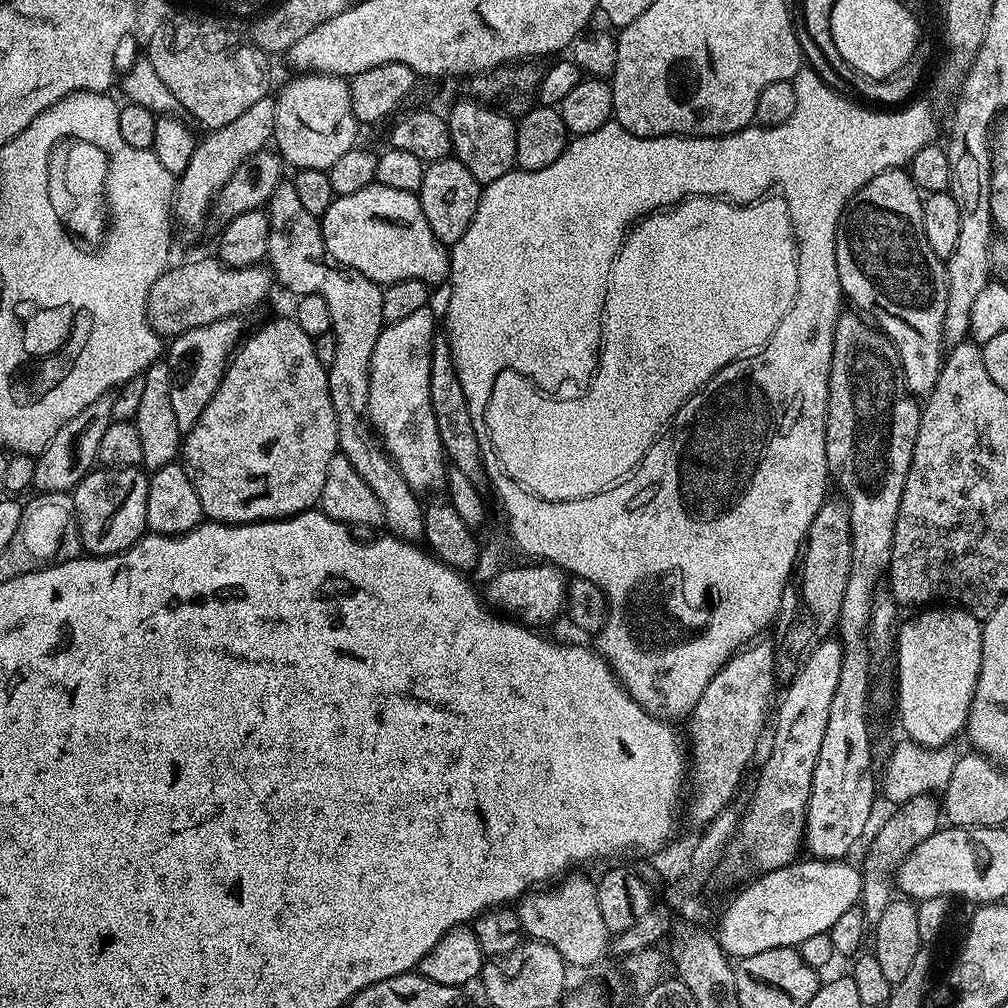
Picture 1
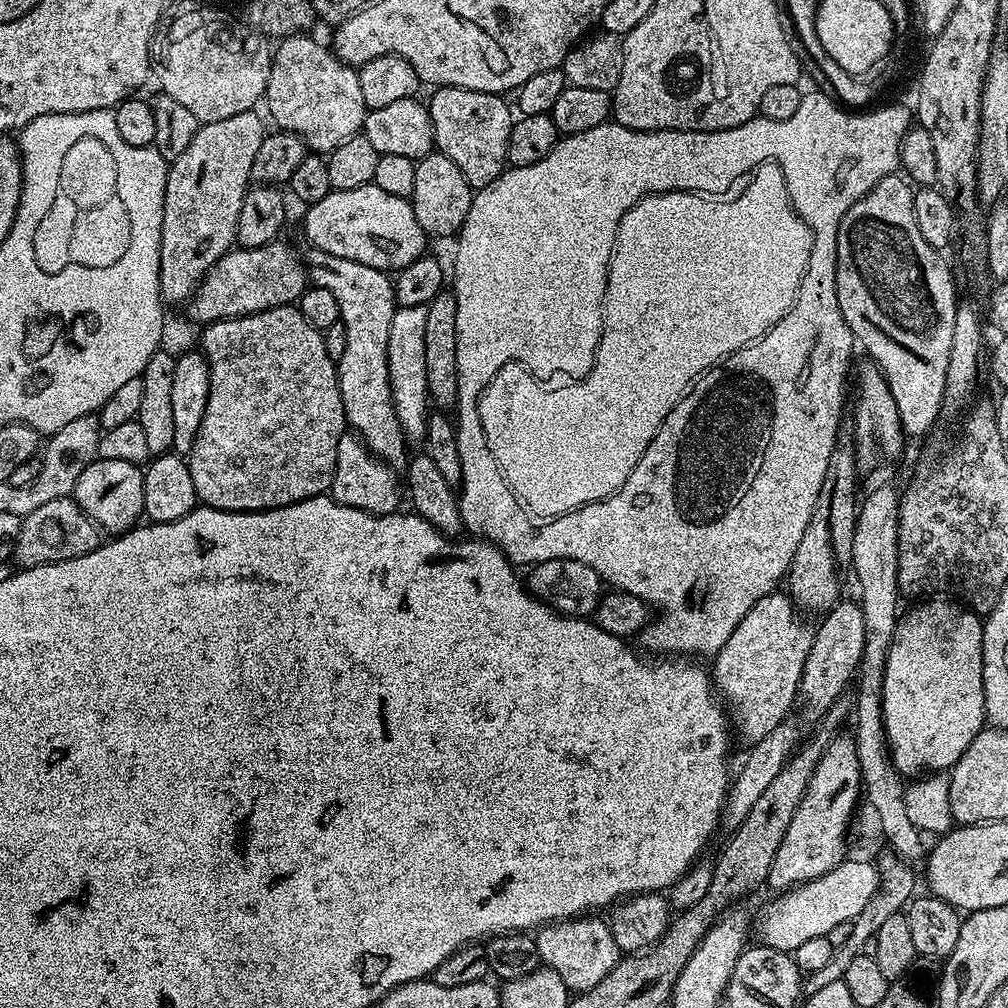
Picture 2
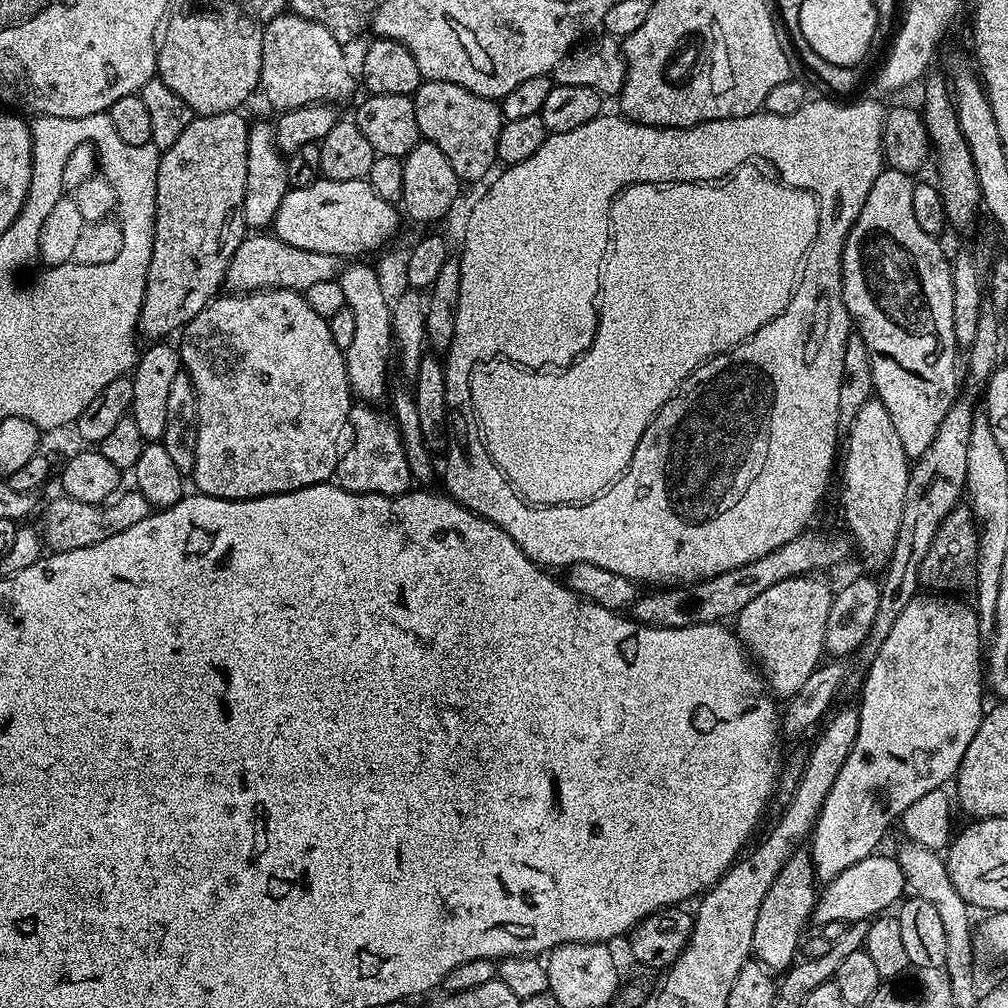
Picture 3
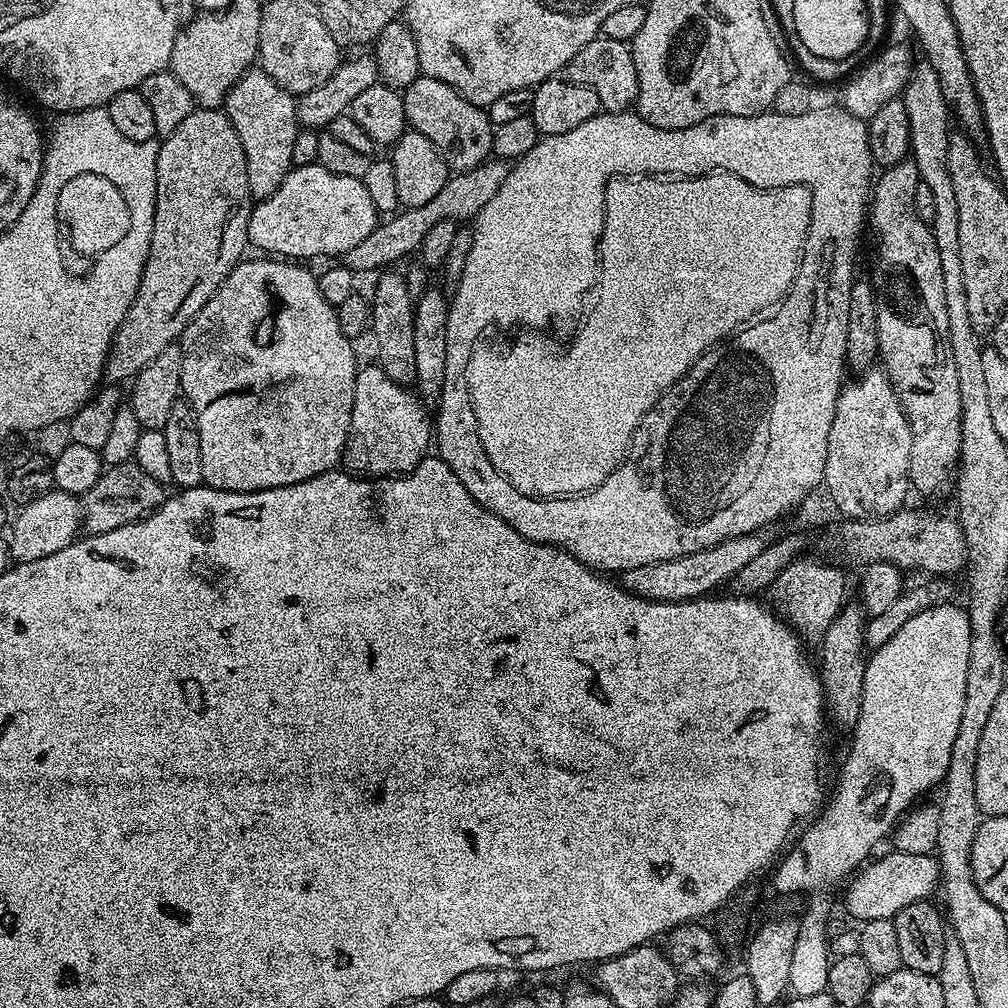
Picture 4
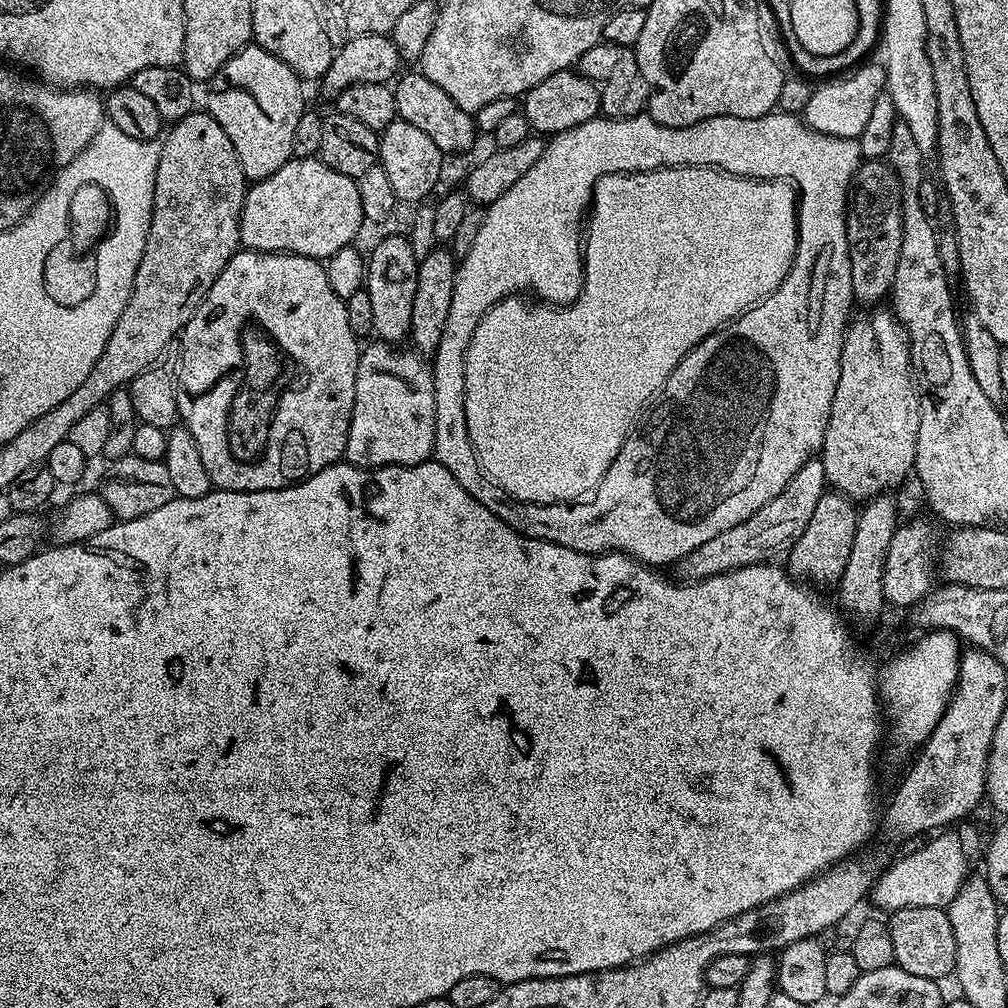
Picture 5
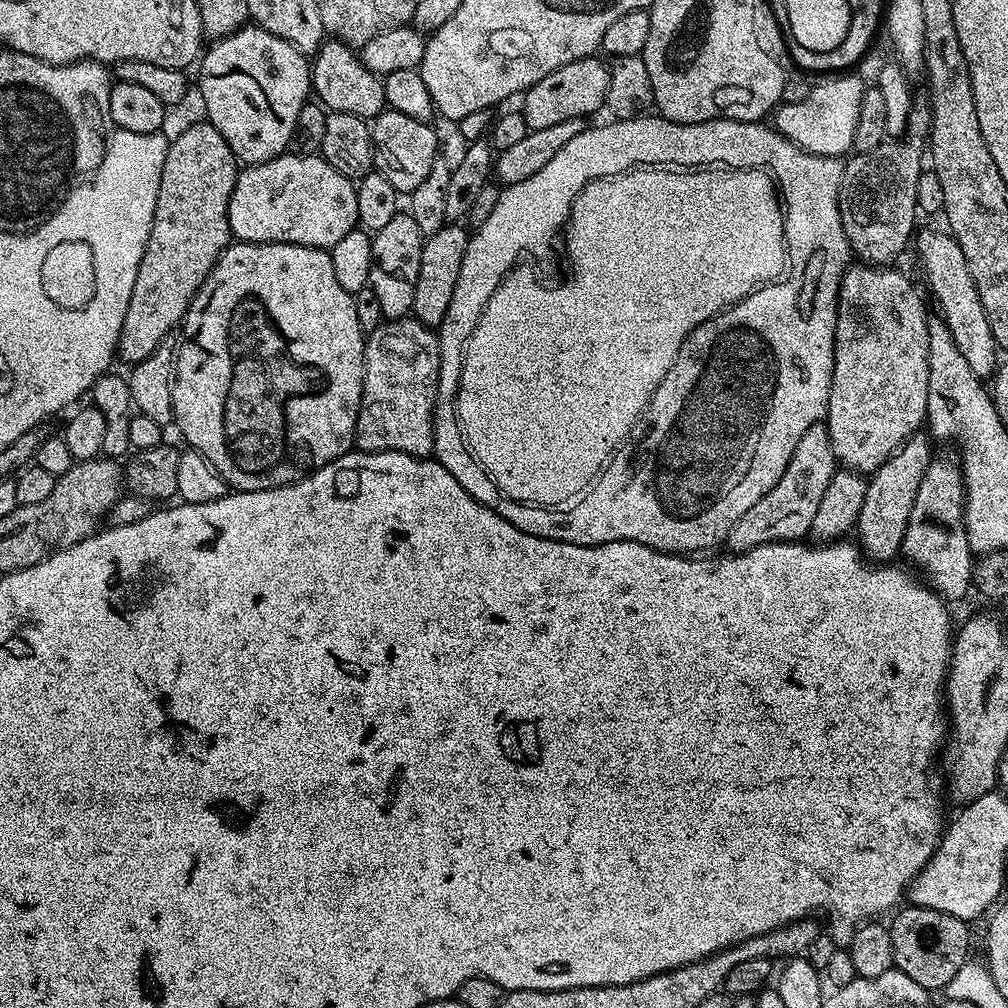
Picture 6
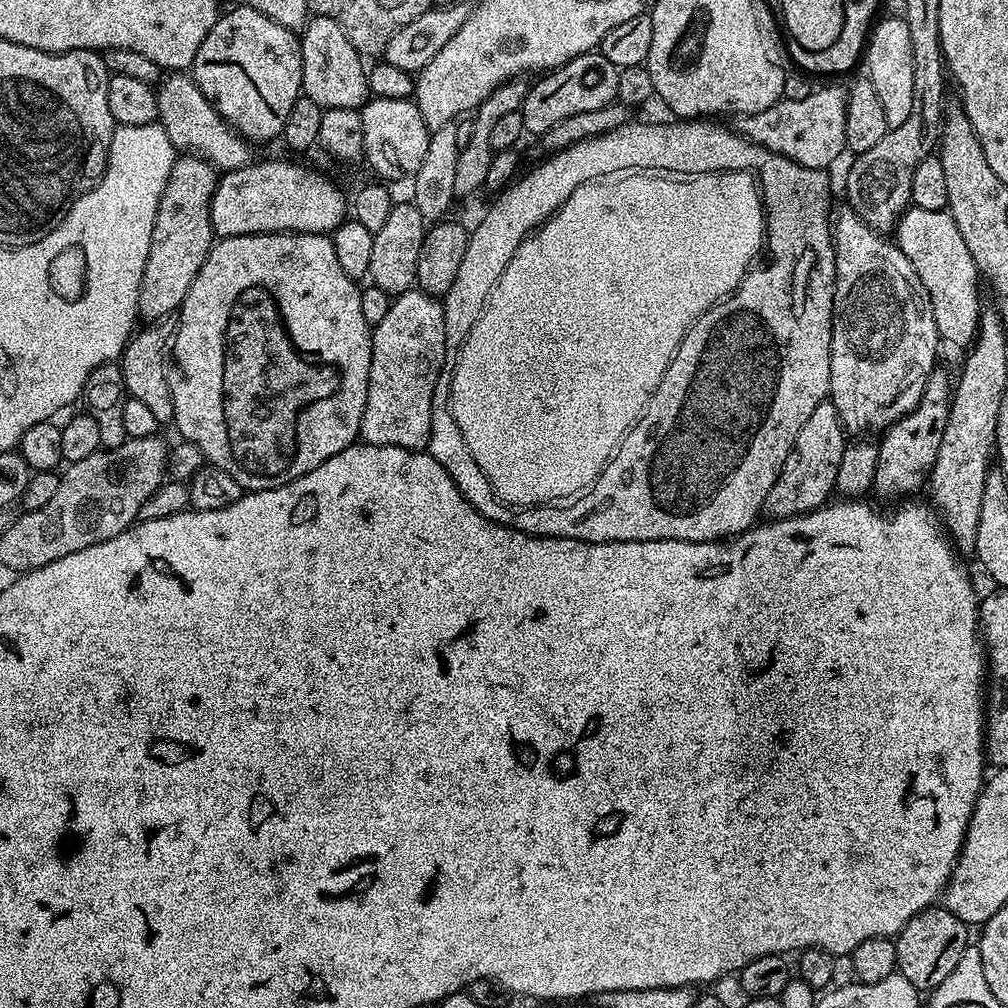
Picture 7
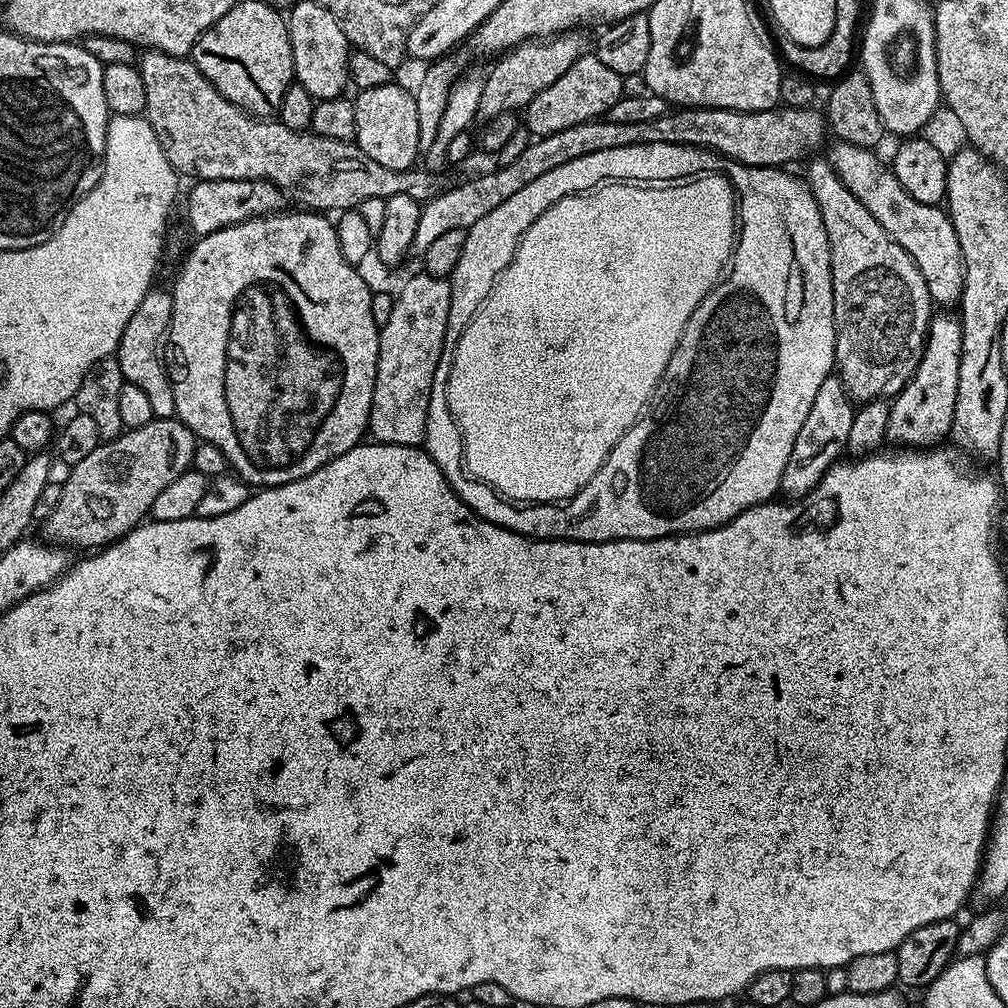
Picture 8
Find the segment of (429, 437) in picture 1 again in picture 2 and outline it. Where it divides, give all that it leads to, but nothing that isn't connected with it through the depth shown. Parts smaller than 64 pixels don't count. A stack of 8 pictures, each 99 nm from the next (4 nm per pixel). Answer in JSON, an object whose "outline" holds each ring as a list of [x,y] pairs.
{"outline":[[[425,306],[413,308],[397,307],[390,322],[388,339],[388,373],[392,387],[392,405],[396,408],[396,417],[409,441],[423,441],[428,435],[428,417],[430,415],[430,397],[426,382],[426,314]]]}

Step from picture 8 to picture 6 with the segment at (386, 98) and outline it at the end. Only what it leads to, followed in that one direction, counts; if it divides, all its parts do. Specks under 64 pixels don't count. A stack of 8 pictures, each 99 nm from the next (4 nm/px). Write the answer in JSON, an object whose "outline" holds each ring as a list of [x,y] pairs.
{"outline":[[[385,110],[371,121],[374,168],[383,174],[401,194],[410,194],[430,174],[430,166],[438,158],[436,132],[431,123],[410,118],[410,114]]]}

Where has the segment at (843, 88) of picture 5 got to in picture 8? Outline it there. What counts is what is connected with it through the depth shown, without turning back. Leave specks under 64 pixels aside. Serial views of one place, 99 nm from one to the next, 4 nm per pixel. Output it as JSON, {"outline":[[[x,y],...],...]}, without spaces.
{"outline":[[[777,106],[761,112],[681,107],[679,110],[672,110],[663,116],[654,118],[654,122],[610,122],[607,118],[601,118],[587,120],[578,126],[569,126],[567,130],[558,130],[558,134],[535,137],[532,143],[526,146],[526,150],[522,150],[522,154],[518,154],[518,158],[514,158],[514,162],[510,162],[510,166],[493,167],[493,172],[484,172],[481,176],[474,177],[473,180],[449,186],[442,194],[427,201],[420,210],[418,230],[414,230],[412,252],[422,254],[441,234],[447,234],[450,230],[467,230],[470,226],[474,226],[474,222],[478,222],[478,218],[490,214],[490,210],[494,210],[502,202],[506,202],[506,198],[511,198],[517,190],[524,189],[527,184],[534,182],[534,178],[546,174],[546,170],[554,170],[557,166],[562,166],[574,158],[583,158],[586,154],[594,154],[598,150],[614,150],[618,146],[638,146],[650,142],[674,142],[682,146],[706,148],[713,154],[719,154],[729,160],[737,160],[739,164],[746,166],[758,166],[759,168],[788,166],[791,160],[796,160],[799,156],[807,157],[809,154],[815,153],[819,149],[816,147],[823,142],[824,132],[826,136],[826,120],[821,113],[819,116],[816,111],[815,107],[789,108],[787,106]]]}

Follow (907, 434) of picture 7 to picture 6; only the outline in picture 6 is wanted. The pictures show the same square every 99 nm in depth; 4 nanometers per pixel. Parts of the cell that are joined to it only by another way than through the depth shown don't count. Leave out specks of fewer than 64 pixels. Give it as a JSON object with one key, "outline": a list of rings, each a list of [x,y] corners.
{"outline":[[[927,435],[909,436],[889,460],[882,462],[882,466],[878,466],[878,470],[867,477],[866,498],[862,501],[854,532],[860,535],[859,547],[869,561],[892,562],[897,559],[895,556],[901,555],[918,486],[922,486],[922,478],[926,478],[926,470],[934,458],[932,447],[933,441]]]}

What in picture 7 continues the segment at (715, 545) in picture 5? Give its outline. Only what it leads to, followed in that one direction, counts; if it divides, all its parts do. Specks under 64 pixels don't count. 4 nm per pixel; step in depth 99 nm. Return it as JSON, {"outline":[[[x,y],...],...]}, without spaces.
{"outline":[[[831,399],[814,406],[810,418],[798,430],[798,438],[794,438],[794,446],[782,466],[782,474],[778,474],[778,482],[770,486],[770,494],[764,500],[763,511],[769,517],[785,520],[788,516],[801,516],[813,512],[815,508],[823,508],[829,503],[836,486],[838,462],[842,462],[842,454],[846,447],[846,433],[840,424],[838,414],[834,410]]]}

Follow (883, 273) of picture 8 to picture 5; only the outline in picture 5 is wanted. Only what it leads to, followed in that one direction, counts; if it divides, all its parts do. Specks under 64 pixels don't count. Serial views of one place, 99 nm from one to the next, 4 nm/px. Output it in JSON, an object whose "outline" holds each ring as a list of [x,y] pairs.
{"outline":[[[868,310],[865,316],[857,315],[844,331],[844,345],[842,346],[842,358],[840,359],[840,373],[838,374],[838,386],[834,390],[834,402],[830,406],[830,418],[828,429],[824,435],[824,446],[818,459],[824,464],[824,479],[841,496],[848,497],[853,502],[864,502],[873,496],[885,495],[888,488],[896,488],[907,476],[911,477],[916,463],[916,447],[918,446],[918,422],[920,421],[920,393],[917,389],[912,370],[912,353],[908,351],[908,338],[904,334],[904,327],[896,319],[891,311],[876,312],[880,310]]]}

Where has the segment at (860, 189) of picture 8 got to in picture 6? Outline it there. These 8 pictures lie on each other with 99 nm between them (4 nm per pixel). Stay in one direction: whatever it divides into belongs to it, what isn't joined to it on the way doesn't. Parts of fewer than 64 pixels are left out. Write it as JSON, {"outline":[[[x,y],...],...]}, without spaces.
{"outline":[[[928,228],[917,231],[914,236],[914,252],[920,255],[920,268],[924,271],[924,280],[940,307],[939,319],[944,321],[950,330],[950,338],[954,338],[954,346],[962,350],[962,358],[966,358],[970,370],[981,378],[988,378],[998,367],[998,349],[996,339],[990,330],[990,322],[986,318],[986,310],[982,306],[982,298],[978,298],[978,286],[974,286],[974,278],[970,274],[970,266],[966,262],[966,254],[962,254],[962,246],[947,231],[935,232]]]}

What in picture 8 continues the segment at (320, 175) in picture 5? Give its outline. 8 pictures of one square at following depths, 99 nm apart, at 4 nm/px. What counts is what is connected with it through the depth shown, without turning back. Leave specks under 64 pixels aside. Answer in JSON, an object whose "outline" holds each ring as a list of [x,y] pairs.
{"outline":[[[198,180],[191,186],[184,204],[184,216],[197,237],[253,220],[255,216],[273,215],[286,204],[284,193],[265,180]]]}

